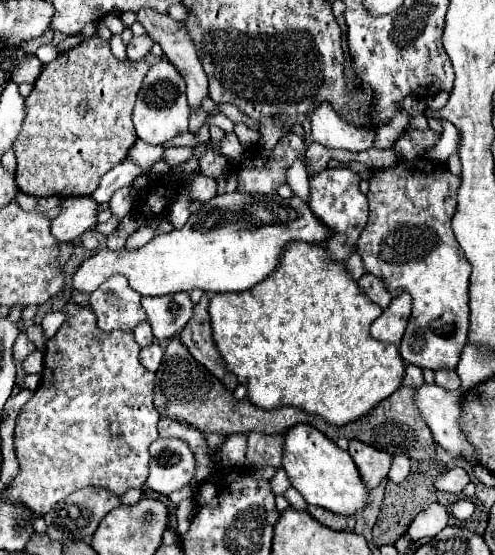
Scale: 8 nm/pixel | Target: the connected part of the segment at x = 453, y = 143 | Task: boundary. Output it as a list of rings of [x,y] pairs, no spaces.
[[[443,121],[443,135],[441,135],[439,143],[431,151],[427,151],[427,157],[431,161],[445,163],[451,153],[457,153],[457,149],[459,149],[459,131],[453,123]]]

